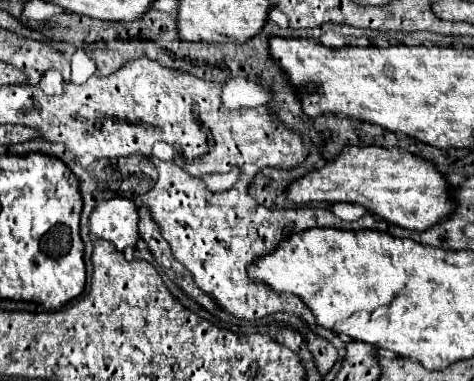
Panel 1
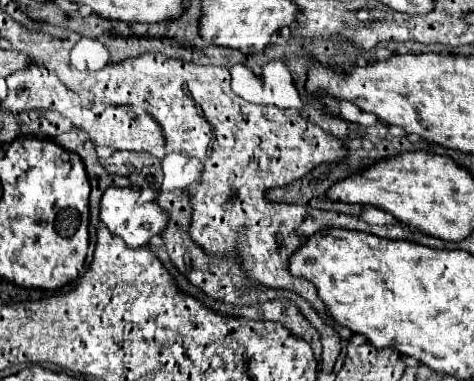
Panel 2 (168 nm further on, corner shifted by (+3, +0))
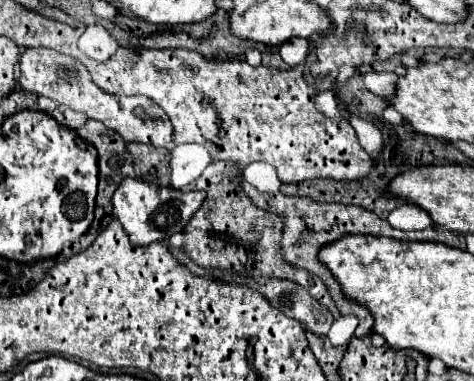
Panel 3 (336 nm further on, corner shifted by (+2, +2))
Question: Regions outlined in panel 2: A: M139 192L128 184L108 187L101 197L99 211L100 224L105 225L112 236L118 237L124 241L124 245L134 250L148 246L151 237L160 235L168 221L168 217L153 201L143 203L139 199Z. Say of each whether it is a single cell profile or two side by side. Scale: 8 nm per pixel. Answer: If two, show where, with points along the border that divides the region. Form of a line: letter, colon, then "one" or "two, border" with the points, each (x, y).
A: one

